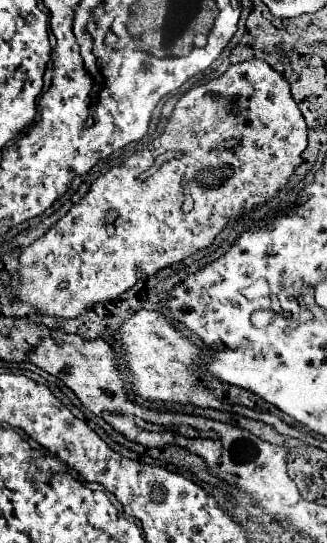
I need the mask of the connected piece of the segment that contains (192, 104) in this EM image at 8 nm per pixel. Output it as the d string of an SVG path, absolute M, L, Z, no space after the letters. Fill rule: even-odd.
M247 60L247 62L239 62L239 64L229 66L229 70L225 74L221 74L219 78L213 78L207 84L201 84L201 86L189 90L177 102L177 106L175 106L175 110L173 110L161 138L155 138L145 150L129 156L123 164L119 164L119 166L111 168L107 174L99 176L89 186L89 192L81 198L81 202L75 204L67 212L67 216L63 216L45 236L35 240L29 248L25 248L21 252L19 268L17 268L17 272L19 272L17 292L21 292L21 302L29 304L33 308L33 312L47 314L47 316L81 316L83 310L93 308L95 304L105 304L105 302L115 300L117 296L121 296L123 292L133 288L137 280L145 278L145 276L151 276L157 270L161 270L165 266L171 266L177 260L183 260L183 258L195 254L201 248L207 248L231 218L237 218L241 212L247 212L253 206L263 204L269 198L273 198L275 192L281 190L287 184L293 170L301 164L301 154L303 154L305 148L307 148L307 124L303 120L303 114L301 114L297 102L291 96L289 82L263 60Z

